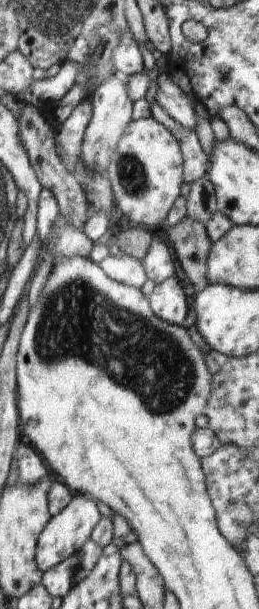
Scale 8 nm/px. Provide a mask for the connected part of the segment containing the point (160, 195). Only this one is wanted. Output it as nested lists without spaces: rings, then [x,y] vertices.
[[[150,118],[131,120],[111,154],[106,177],[110,181],[117,210],[135,224],[158,227],[168,218],[183,184],[183,158],[171,132]]]

